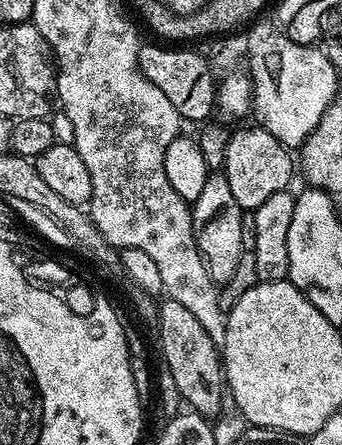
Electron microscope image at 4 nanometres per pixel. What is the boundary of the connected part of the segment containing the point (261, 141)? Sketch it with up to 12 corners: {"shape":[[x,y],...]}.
{"shape":[[261,126],[232,131],[222,171],[253,210],[291,184],[292,153]]}

